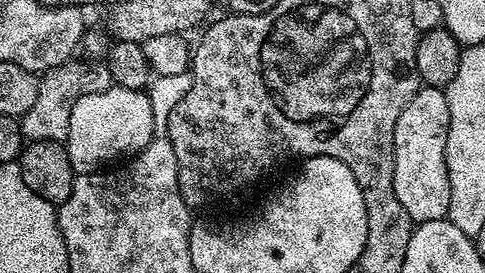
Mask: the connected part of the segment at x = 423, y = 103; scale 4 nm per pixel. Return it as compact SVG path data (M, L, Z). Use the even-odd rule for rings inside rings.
M427 85L402 109L394 125L394 193L413 224L443 219L450 209L449 129L448 96L441 88Z

